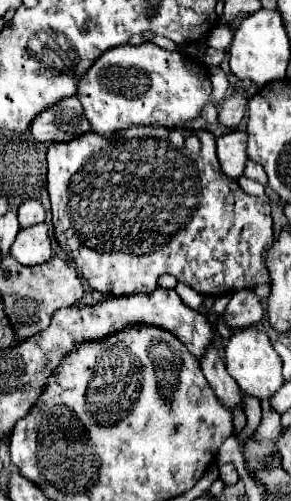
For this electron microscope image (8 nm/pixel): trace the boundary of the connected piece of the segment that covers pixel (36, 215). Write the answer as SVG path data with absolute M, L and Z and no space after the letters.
M25 200L17 210L17 220L21 228L29 228L45 220L45 210L37 200Z

